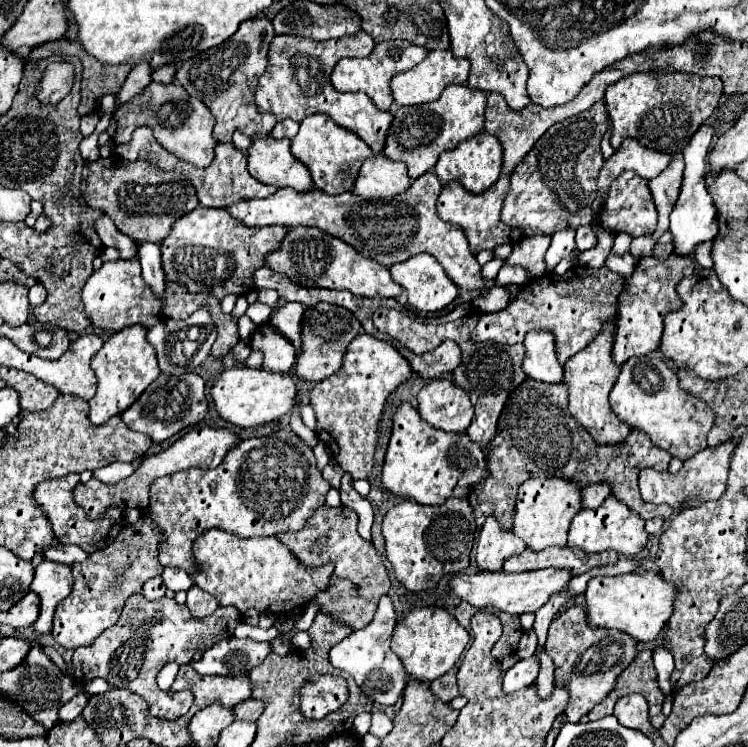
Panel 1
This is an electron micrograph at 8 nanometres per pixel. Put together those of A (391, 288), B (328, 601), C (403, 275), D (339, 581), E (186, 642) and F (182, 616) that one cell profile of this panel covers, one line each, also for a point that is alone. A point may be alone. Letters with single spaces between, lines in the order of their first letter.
A
B D
C
E F

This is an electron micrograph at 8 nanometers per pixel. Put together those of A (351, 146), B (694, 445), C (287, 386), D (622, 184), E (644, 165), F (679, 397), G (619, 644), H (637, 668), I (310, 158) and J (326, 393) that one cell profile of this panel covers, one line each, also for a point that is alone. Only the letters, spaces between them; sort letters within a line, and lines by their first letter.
A I
B F
C
D
E
G
H
J

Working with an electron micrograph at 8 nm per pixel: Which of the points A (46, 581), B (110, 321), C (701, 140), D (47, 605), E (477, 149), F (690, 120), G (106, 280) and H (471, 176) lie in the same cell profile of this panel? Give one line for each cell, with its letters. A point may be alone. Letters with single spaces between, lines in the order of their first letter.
A D
B G
C
E H
F

